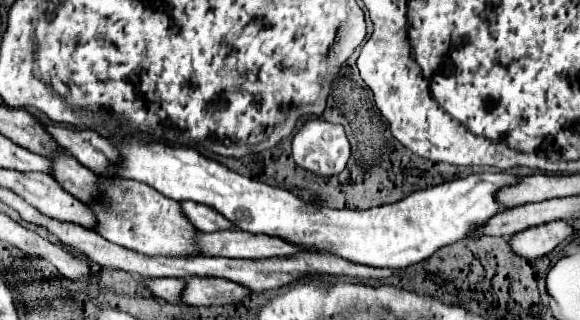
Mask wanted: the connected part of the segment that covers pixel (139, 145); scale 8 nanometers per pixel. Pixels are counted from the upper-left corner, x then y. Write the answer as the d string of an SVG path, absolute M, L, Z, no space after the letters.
M124 134L120 136L124 140L120 146L122 162L112 166L112 174L144 182L172 200L194 200L212 206L240 230L280 236L308 250L332 252L350 262L374 268L406 268L426 260L438 248L466 238L476 226L504 210L496 202L498 188L518 182L512 174L484 172L412 192L394 204L368 210L332 210L304 202L284 188L240 176L192 148L170 148Z

